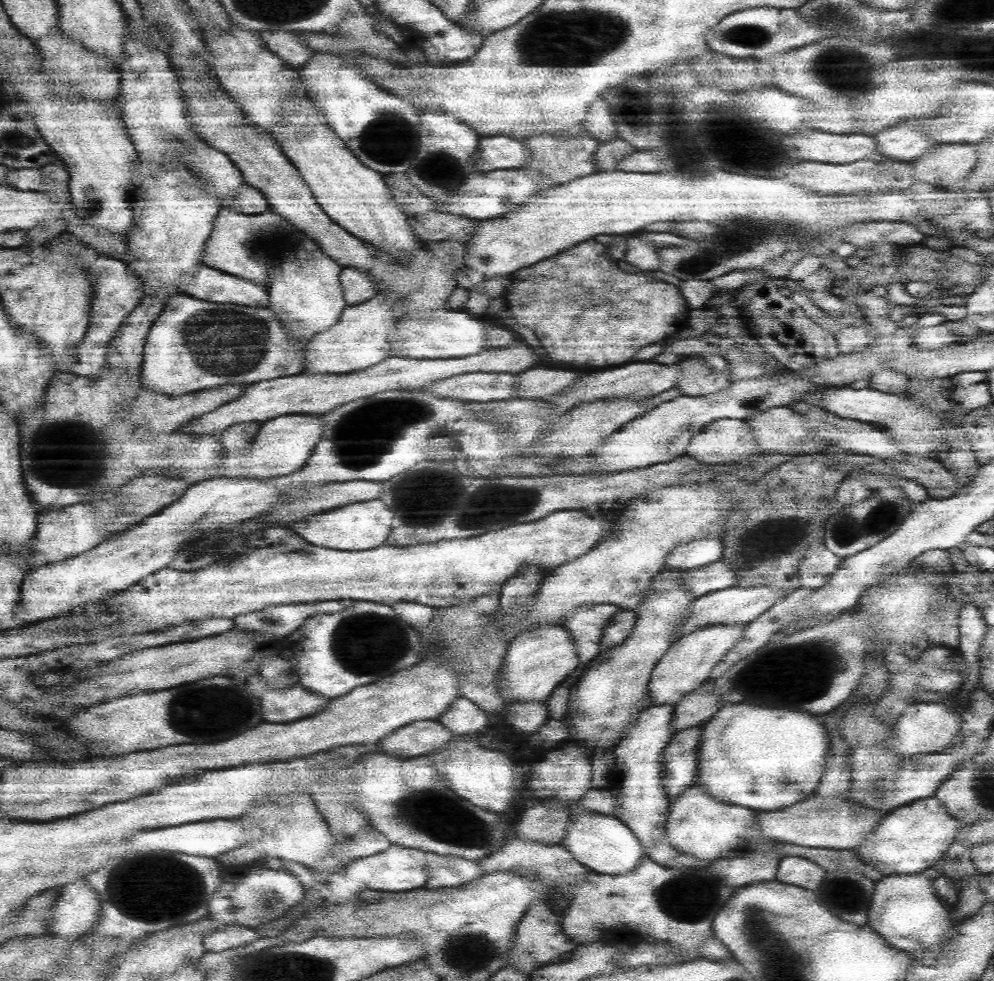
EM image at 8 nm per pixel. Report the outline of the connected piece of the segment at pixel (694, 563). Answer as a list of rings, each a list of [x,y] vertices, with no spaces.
[[[718,538],[690,541],[688,546],[672,549],[665,558],[667,568],[693,569],[716,561],[721,561],[722,542]]]

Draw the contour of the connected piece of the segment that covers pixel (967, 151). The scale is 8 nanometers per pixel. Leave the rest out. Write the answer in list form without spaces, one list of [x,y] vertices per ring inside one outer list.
[[[942,144],[926,151],[918,160],[910,162],[914,178],[934,186],[948,186],[964,178],[976,166],[976,144]]]

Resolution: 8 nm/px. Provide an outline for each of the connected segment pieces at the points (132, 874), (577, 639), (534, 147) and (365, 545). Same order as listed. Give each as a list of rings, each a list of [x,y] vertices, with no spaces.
[[[146,849],[140,854],[132,850],[123,853],[123,860],[106,862],[108,866],[100,866],[86,876],[102,901],[102,920],[90,932],[90,936],[99,937],[100,946],[122,941],[124,948],[136,938],[172,929],[174,922],[186,924],[209,914],[208,902],[221,884],[217,857]]]
[[[612,603],[582,605],[574,609],[562,626],[574,641],[579,662],[590,662],[599,653],[603,630],[621,608]]]
[[[588,132],[586,134],[581,134],[578,136],[563,136],[556,137],[551,136],[551,134],[540,134],[540,136],[528,136],[524,137],[524,148],[531,149],[533,155],[529,156],[533,164],[531,168],[537,168],[540,173],[546,177],[540,177],[542,179],[542,184],[549,185],[561,185],[574,180],[579,177],[584,177],[587,174],[594,173],[596,171],[596,163],[594,161],[594,154],[600,145],[598,139],[589,136]]]
[[[368,500],[310,515],[302,522],[294,522],[290,528],[316,546],[347,551],[368,550],[386,542],[392,530],[392,518],[394,513],[388,506],[384,506],[380,500]]]

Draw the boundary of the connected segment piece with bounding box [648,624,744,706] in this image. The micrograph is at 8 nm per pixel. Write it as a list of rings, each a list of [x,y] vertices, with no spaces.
[[[743,624],[742,626],[710,625],[698,628],[677,639],[670,645],[651,673],[648,698],[652,699],[652,704],[674,706],[686,695],[704,686],[708,680],[712,679],[710,678],[712,669],[722,660],[722,656],[740,638],[744,638],[742,632],[744,632]]]

